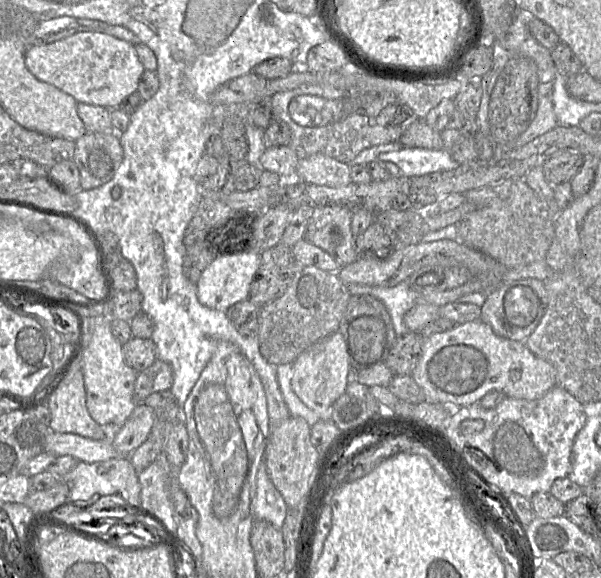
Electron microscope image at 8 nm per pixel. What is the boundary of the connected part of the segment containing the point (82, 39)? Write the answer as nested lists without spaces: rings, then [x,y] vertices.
[[[78,32],[67,38],[48,43],[34,43],[25,52],[27,69],[39,80],[54,85],[71,95],[79,103],[107,109],[116,108],[123,99],[136,92],[139,80],[145,71],[134,45],[123,39],[101,32]]]

